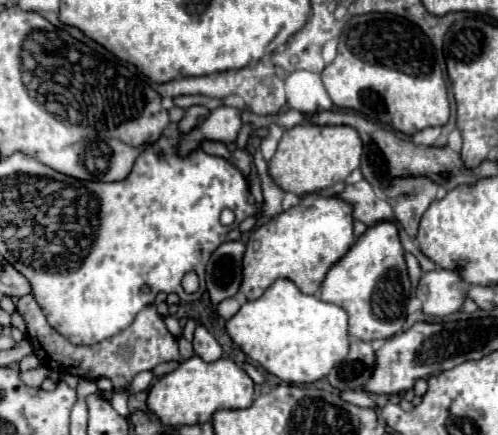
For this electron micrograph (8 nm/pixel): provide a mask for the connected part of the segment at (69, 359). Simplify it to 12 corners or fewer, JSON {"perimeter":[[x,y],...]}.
{"perimeter":[[31,294],[17,300],[39,362],[123,388],[179,360],[153,304],[127,330],[75,346],[47,324]]}

